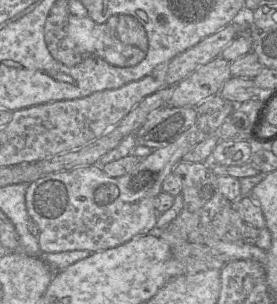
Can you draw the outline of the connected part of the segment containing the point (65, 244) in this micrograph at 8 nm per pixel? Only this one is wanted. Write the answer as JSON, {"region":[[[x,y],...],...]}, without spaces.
{"region":[[[233,103],[205,115],[175,141],[155,149],[129,173],[110,177],[95,164],[50,173],[27,185],[25,203],[30,218],[38,225],[41,253],[88,250],[92,253],[121,245],[149,233],[156,226],[155,201],[162,192],[164,179],[172,173],[184,154],[203,140],[214,136],[234,110]]]}

